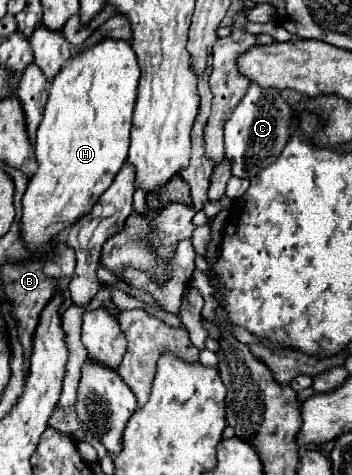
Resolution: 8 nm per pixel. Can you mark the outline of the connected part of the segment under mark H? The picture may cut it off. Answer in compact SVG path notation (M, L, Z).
M104 37L102 41L82 49L76 53L52 79L48 103L38 125L36 137L36 161L38 169L30 177L28 189L22 199L22 237L32 251L38 251L50 245L56 235L72 225L80 215L86 215L98 197L110 187L112 179L124 165L128 157L130 145L130 127L132 127L132 111L138 95L138 81L140 81L140 67L136 61L134 49L130 49L128 41Z

